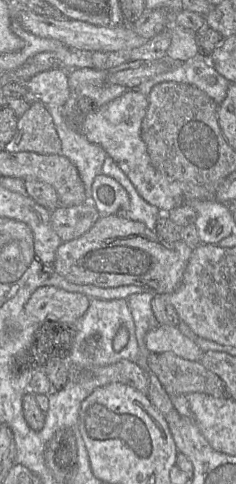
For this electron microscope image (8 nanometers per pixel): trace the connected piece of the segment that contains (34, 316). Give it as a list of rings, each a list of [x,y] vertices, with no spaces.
[[[54,286],[37,288],[24,310],[34,322],[77,323],[85,314],[90,298],[78,292],[69,292]]]

